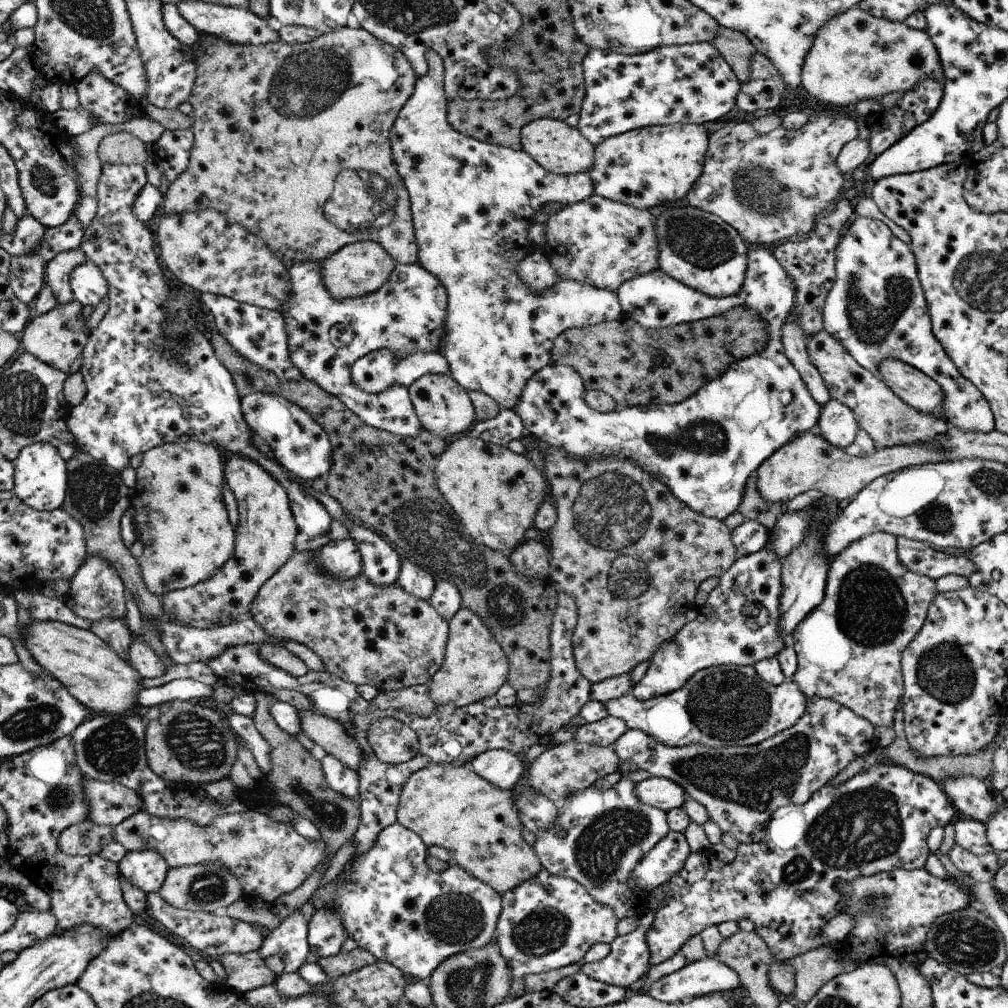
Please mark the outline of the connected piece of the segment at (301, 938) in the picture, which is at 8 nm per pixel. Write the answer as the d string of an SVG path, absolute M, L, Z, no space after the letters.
M300 910L288 915L268 934L260 947L261 958L280 955L286 962L285 972L296 973L305 962L308 952L308 923Z

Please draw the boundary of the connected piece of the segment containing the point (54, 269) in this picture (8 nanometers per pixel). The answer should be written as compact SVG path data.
M78 246L76 250L62 252L49 261L45 268L45 280L48 282L48 286L52 288L58 305L68 304L70 300L74 299L72 272L74 268L84 264L87 259L81 246Z

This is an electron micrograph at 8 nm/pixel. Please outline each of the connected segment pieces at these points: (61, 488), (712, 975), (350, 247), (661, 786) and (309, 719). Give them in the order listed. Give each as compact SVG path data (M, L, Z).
M48 443L31 444L20 452L14 465L14 491L26 506L37 511L48 512L62 507L69 488L69 468L54 445Z
M712 957L688 962L680 970L652 982L650 988L646 990L646 994L660 1002L675 1003L693 997L710 996L710 994L716 994L716 992L732 992L739 986L741 986L741 983L738 974L728 964Z
M356 241L342 247L340 251L322 261L320 274L326 290L334 300L360 298L378 292L396 268L397 262L380 244L372 241Z
M649 777L636 783L636 794L644 804L664 812L682 807L689 797L680 784L662 777Z
M311 710L298 711L298 716L300 716L302 733L322 746L327 754L332 754L344 766L348 766L358 773L363 750L358 746L358 741L348 734L344 725L340 724L337 718L318 715Z

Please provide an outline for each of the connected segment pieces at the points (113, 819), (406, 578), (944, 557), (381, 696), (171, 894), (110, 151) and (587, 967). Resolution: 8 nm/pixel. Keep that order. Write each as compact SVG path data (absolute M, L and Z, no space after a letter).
M86 779L82 782L82 790L86 792L86 804L88 804L86 819L98 826L118 826L144 808L145 801L142 800L142 796L138 796L138 792L122 784Z
M402 558L396 584L400 588L404 588L408 594L412 594L420 600L429 601L432 590L434 590L435 580L428 570Z
M897 536L898 558L900 562L916 572L938 580L940 577L954 574L968 578L976 568L968 556L954 556L932 549L922 541L913 541Z
M427 684L402 688L389 694L380 692L370 702L370 706L373 705L381 710L401 710L409 714L422 716L422 718L432 716L432 712L437 710L436 704L429 695Z
M197 864L196 866L181 866L180 868L171 868L168 872L166 884L160 888L159 895L170 906L182 909L188 902L200 904L204 912L212 913L217 908L224 908L234 904L236 900L245 899L242 892L242 885L238 878L224 866L220 864Z
M125 130L104 136L98 145L98 158L104 164L146 163L150 156L144 142Z
M648 911L639 919L634 932L626 934L626 936L618 935L616 940L611 942L610 952L605 958L593 963L583 962L580 972L604 984L614 985L618 988L635 988L651 968L650 951L648 950L648 944L646 944L646 932L648 932L652 922L654 922L654 913Z

